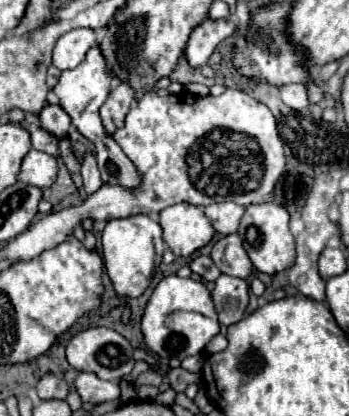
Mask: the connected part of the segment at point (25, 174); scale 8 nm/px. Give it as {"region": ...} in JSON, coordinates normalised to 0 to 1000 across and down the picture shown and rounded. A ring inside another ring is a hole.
{"region":[[[86,358],[80,373],[63,387],[52,435],[126,454],[126,450],[143,450],[160,435],[160,421],[166,421],[160,377],[126,368],[126,363]]]}

